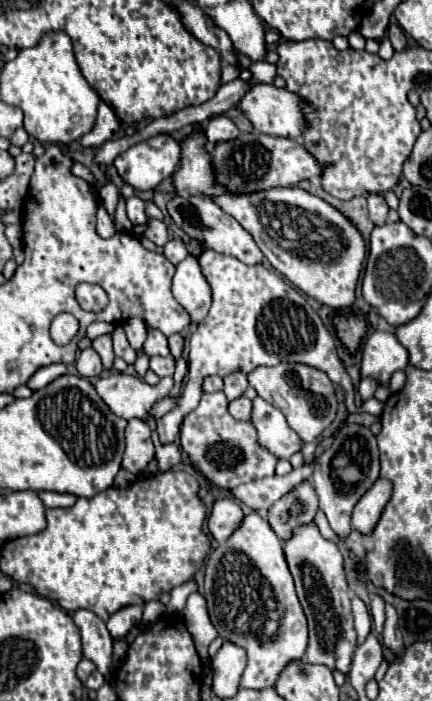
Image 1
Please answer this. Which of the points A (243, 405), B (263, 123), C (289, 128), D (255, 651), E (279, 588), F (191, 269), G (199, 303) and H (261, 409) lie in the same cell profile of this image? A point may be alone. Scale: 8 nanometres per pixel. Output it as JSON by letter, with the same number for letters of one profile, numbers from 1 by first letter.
{"A":1,"B":2,"C":2,"D":3,"E":3,"F":4,"G":4,"H":5}

